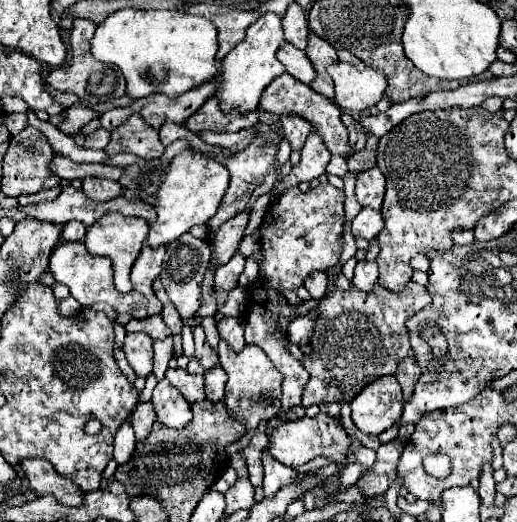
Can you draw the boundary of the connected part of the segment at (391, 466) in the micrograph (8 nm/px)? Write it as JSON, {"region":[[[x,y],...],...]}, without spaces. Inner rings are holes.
{"region":[[[400,440],[382,444],[376,450],[377,459],[374,466],[364,478],[358,480],[358,488],[366,494],[366,498],[384,494],[388,486],[397,479],[397,466],[403,450],[404,444]]]}

